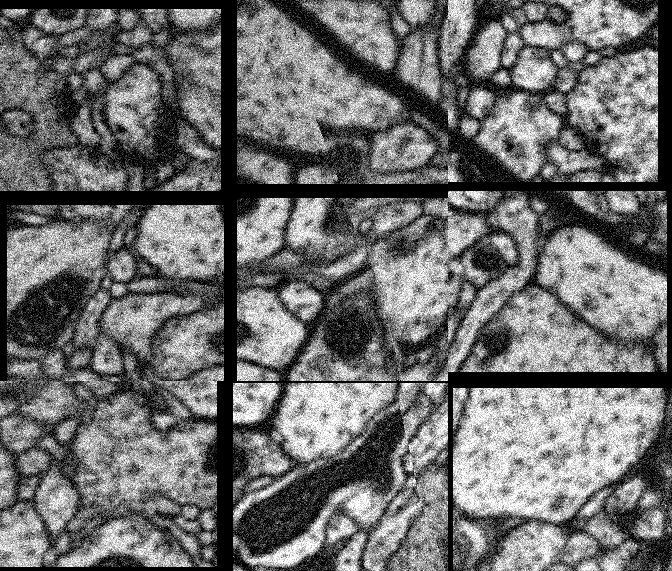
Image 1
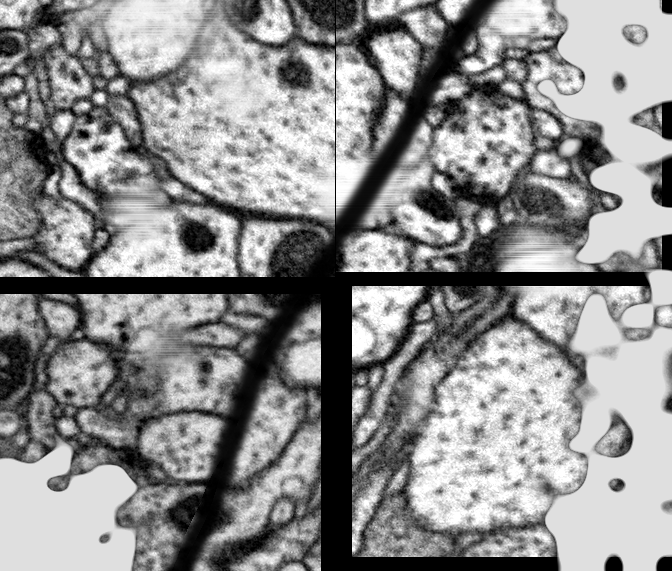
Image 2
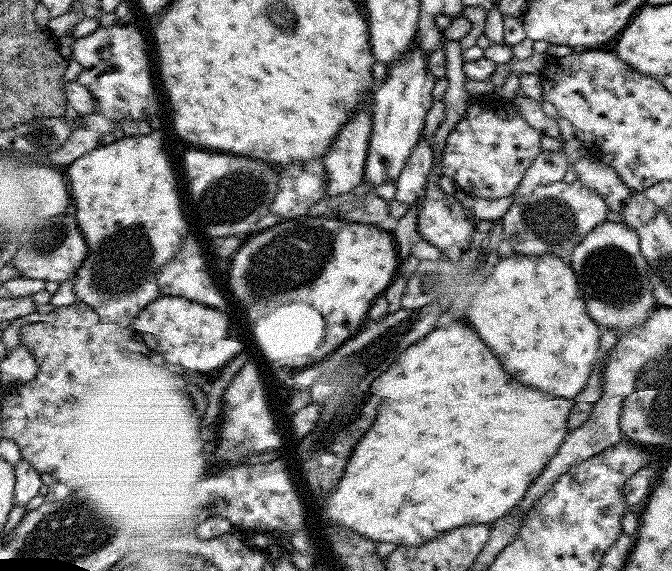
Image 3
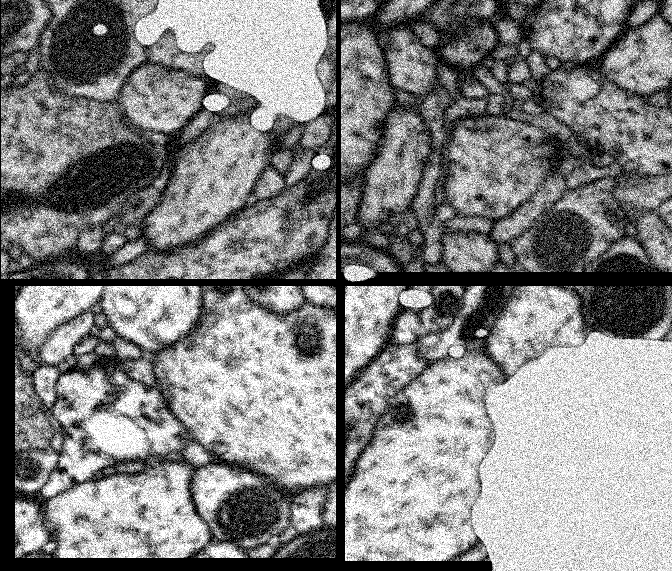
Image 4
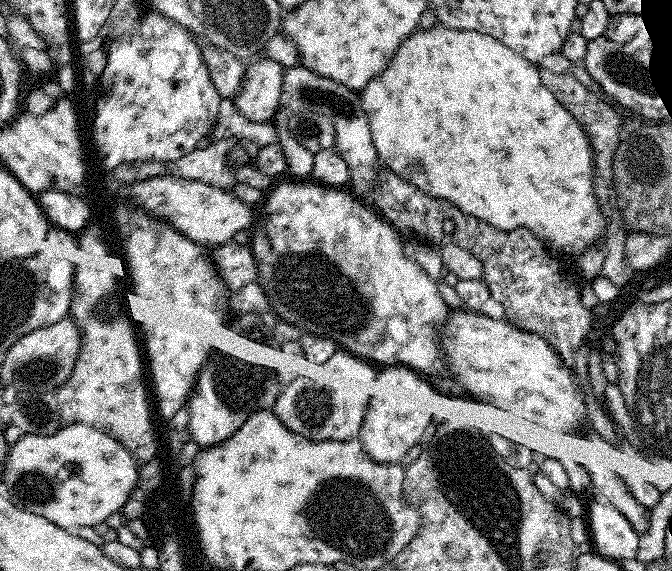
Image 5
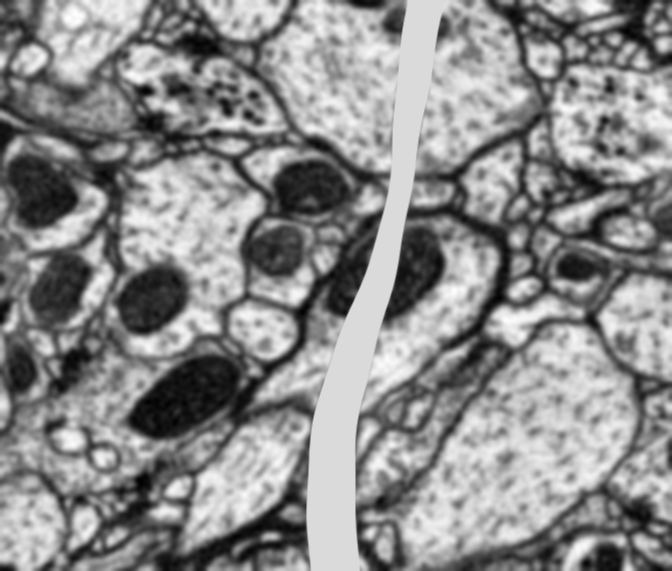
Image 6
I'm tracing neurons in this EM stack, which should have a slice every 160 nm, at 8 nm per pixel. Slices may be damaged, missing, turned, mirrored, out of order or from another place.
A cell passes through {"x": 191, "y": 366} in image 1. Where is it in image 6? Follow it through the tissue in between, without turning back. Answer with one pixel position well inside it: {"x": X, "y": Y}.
{"x": 281, "y": 271}

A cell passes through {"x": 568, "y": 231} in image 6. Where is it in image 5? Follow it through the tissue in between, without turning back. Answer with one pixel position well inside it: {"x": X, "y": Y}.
{"x": 226, "y": 71}

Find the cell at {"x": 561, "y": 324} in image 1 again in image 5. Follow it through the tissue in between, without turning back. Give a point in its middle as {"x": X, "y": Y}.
{"x": 464, "y": 114}

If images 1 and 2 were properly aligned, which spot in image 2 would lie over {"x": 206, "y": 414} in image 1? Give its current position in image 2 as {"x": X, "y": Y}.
{"x": 188, "y": 475}

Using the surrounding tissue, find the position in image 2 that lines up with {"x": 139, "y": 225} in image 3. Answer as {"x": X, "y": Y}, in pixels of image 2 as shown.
{"x": 145, "y": 346}

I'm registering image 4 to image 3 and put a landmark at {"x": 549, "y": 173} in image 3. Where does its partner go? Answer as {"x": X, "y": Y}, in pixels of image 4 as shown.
{"x": 551, "y": 185}

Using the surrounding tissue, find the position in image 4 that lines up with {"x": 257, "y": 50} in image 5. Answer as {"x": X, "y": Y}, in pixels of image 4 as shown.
{"x": 528, "y": 266}

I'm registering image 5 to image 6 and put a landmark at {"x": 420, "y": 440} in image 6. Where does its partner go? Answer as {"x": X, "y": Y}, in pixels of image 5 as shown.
{"x": 500, "y": 259}

